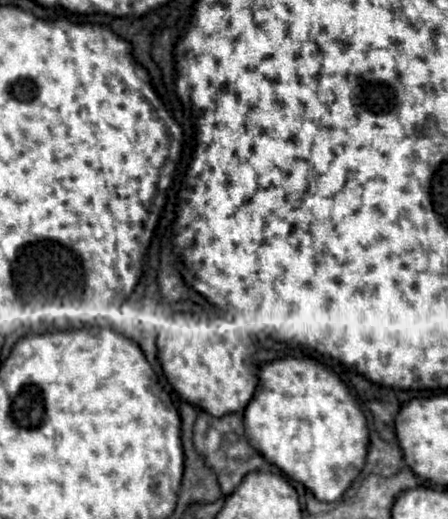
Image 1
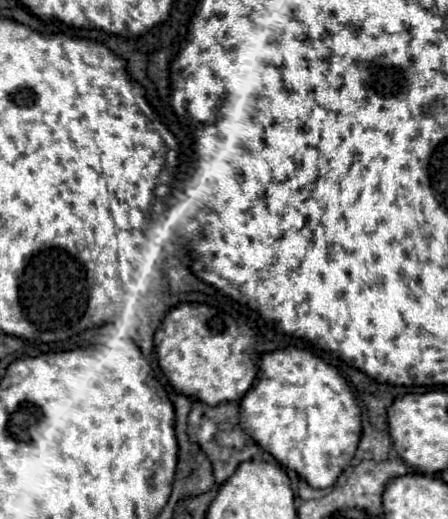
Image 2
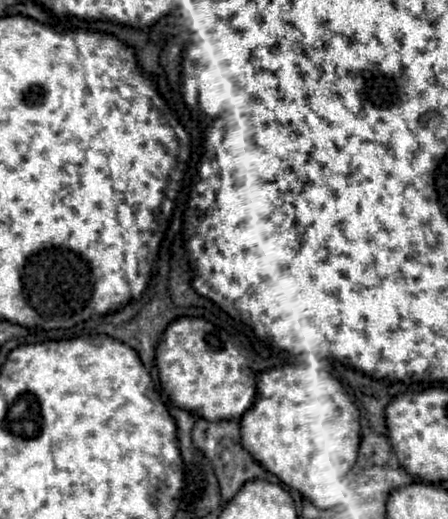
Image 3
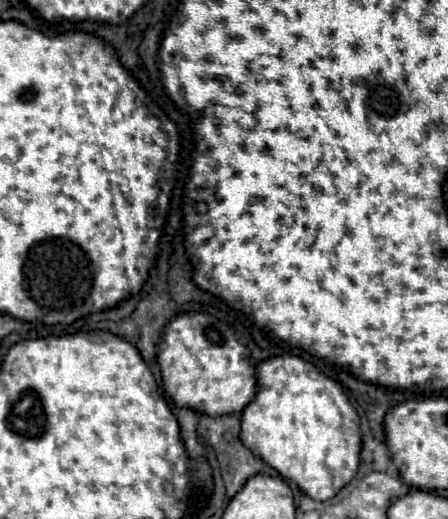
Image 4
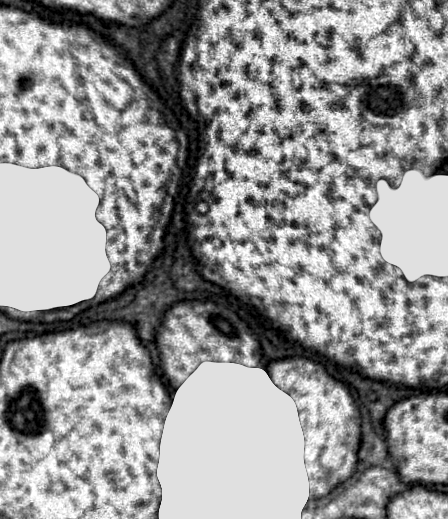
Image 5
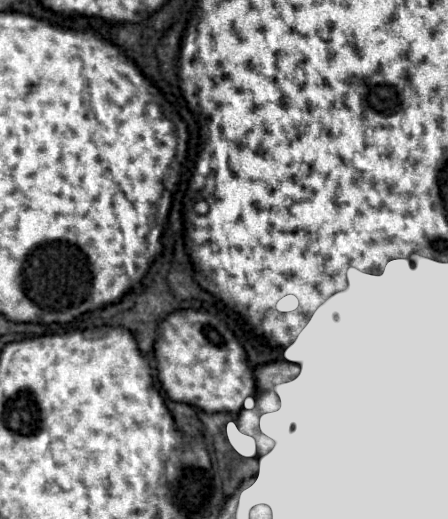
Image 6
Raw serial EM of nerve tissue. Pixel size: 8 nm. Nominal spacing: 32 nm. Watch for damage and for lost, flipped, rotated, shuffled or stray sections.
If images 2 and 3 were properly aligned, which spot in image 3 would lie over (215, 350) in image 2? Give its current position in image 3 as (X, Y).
(213, 367)

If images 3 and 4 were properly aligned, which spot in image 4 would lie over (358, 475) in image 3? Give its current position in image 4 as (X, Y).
(359, 481)

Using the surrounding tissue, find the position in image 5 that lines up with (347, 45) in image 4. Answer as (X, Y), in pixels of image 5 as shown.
(346, 46)

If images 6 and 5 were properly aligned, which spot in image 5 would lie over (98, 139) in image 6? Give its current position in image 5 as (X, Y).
(98, 142)

